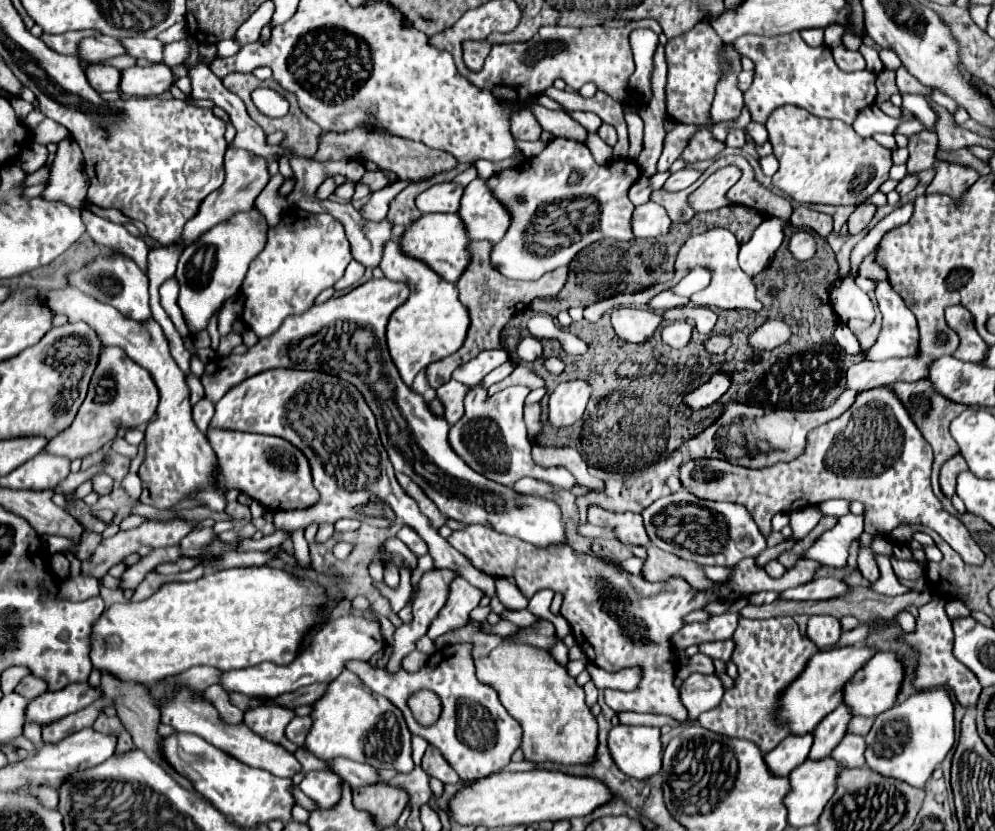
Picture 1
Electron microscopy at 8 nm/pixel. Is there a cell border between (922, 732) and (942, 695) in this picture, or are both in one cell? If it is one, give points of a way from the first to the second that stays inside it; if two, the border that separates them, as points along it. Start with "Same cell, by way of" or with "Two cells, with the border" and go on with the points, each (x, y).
Same cell, by way of (934, 714)

